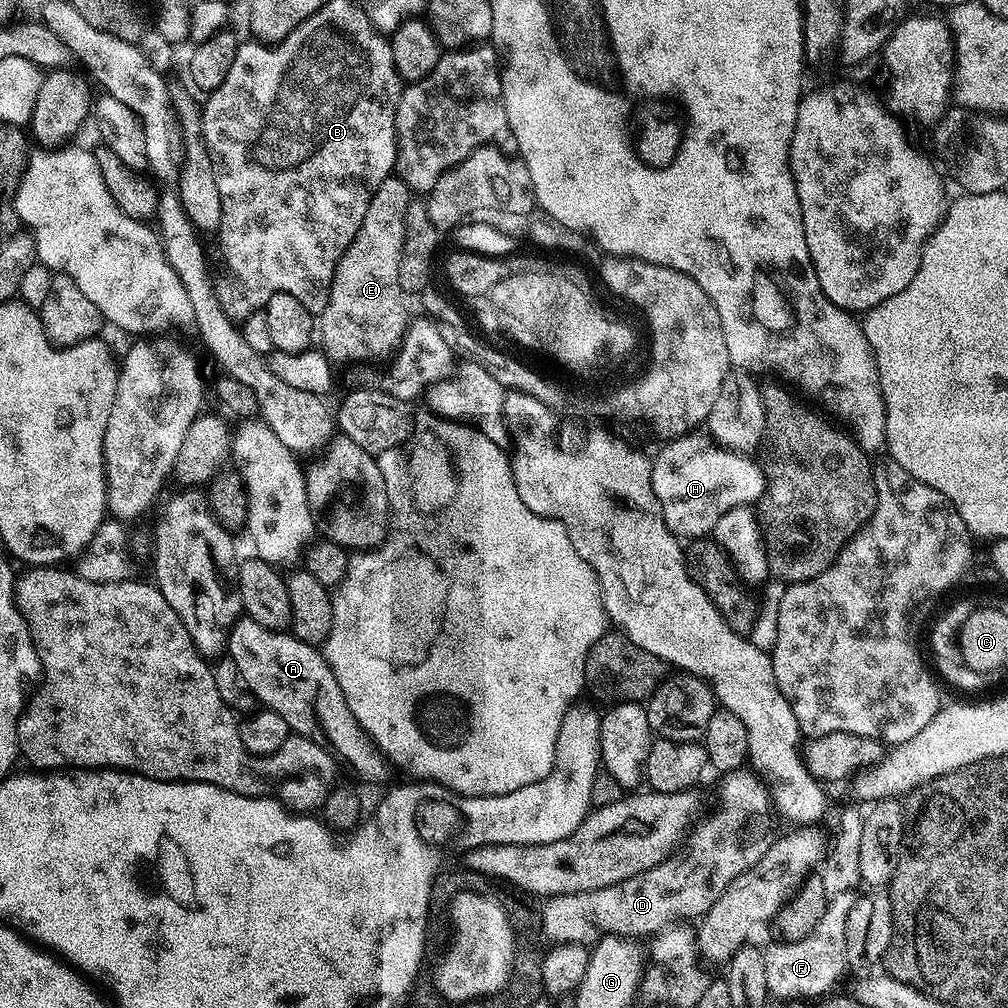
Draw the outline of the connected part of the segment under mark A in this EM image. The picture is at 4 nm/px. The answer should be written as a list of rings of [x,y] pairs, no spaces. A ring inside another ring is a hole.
[[[244,614],[229,629],[226,652],[234,666],[238,666],[244,684],[251,690],[253,697],[259,703],[261,700],[264,703],[261,705],[267,711],[277,712],[286,718],[289,729],[295,735],[310,738],[332,753],[333,757],[340,757],[336,740],[328,736],[328,724],[320,724],[320,712],[316,712],[316,700],[320,700],[318,690],[322,690],[324,680],[328,680],[328,684],[336,680],[319,647],[302,642],[287,631],[259,625]]]

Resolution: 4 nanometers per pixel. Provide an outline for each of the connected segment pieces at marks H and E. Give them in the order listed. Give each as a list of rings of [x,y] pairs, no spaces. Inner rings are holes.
[[[689,434],[678,436],[667,441],[668,444],[652,460],[652,485],[654,494],[662,506],[662,514],[668,529],[678,538],[704,538],[712,531],[712,527],[726,514],[726,510],[734,510],[755,505],[755,500],[765,495],[766,481],[764,469],[747,455],[729,452],[720,447],[715,440],[707,435]]]
[[[393,174],[384,179],[374,190],[370,202],[366,206],[366,216],[362,218],[362,226],[358,234],[350,242],[350,246],[342,254],[336,264],[336,273],[328,291],[328,301],[323,312],[318,316],[318,344],[325,356],[337,364],[360,364],[363,360],[384,360],[399,349],[400,341],[408,330],[410,315],[404,309],[405,297],[402,295],[398,278],[398,262],[406,224],[404,211],[410,203],[410,190]]]

